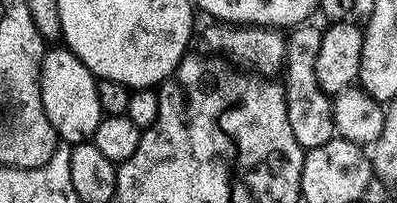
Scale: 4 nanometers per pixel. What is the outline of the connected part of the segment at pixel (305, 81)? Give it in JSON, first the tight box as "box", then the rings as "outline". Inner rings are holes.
{"box":[284,21,336,149],"outline":[[[307,21],[289,32],[284,62],[288,69],[284,77],[288,125],[292,125],[292,133],[303,149],[324,145],[336,135],[334,99],[326,94],[316,77],[316,57],[320,53],[323,28],[312,24]]]}

